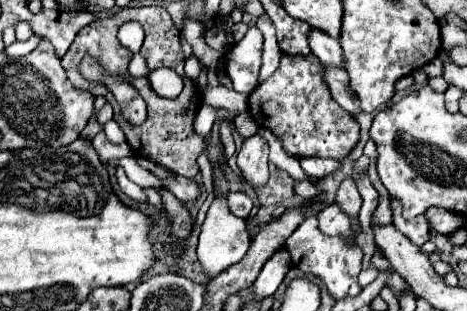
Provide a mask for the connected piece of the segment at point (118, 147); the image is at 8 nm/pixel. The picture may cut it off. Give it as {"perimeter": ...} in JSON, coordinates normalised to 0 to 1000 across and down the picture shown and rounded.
{"perimeter":[[[212,424],[199,450],[195,450],[199,476],[208,482],[216,521],[233,521],[242,508],[263,508],[263,502],[281,502],[281,469],[272,457],[263,463],[238,463],[229,444],[225,444],[225,424]]]}

